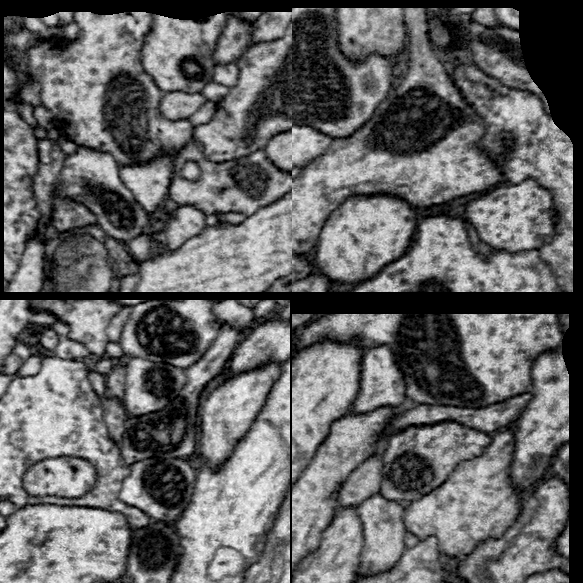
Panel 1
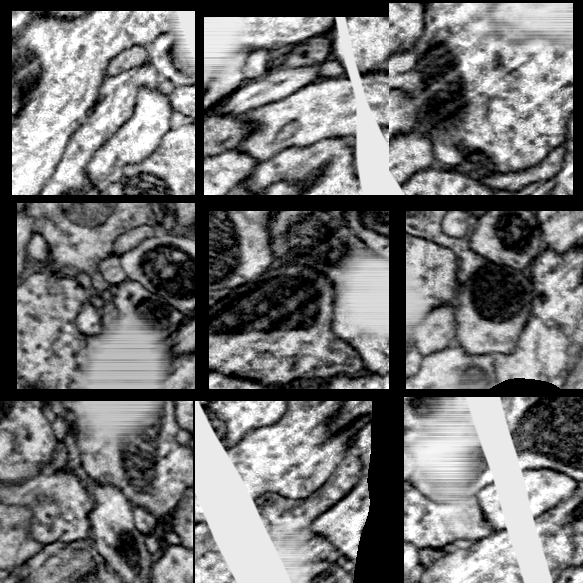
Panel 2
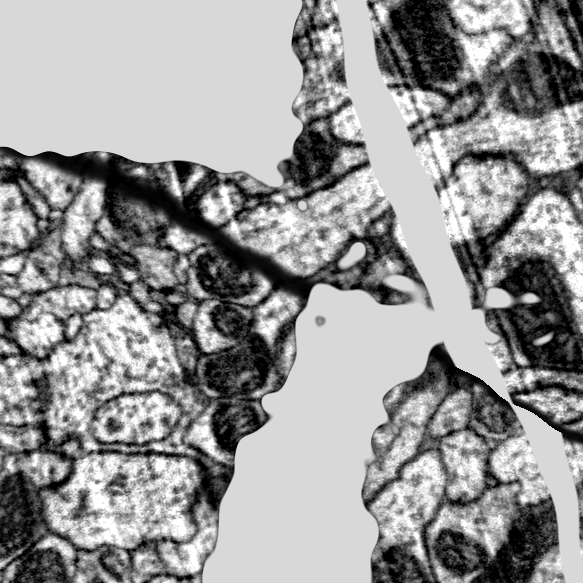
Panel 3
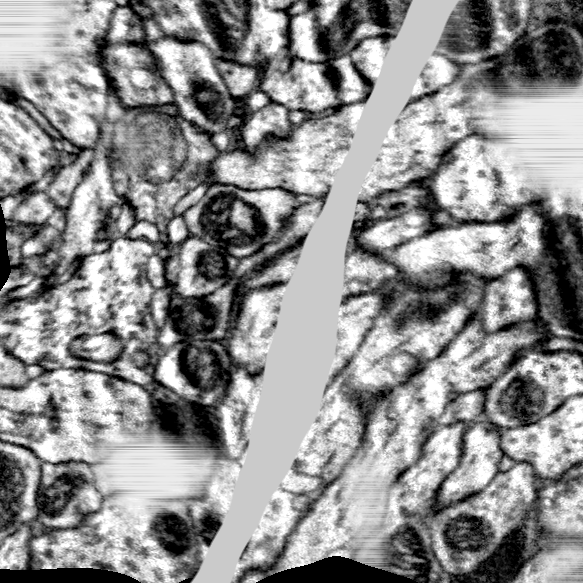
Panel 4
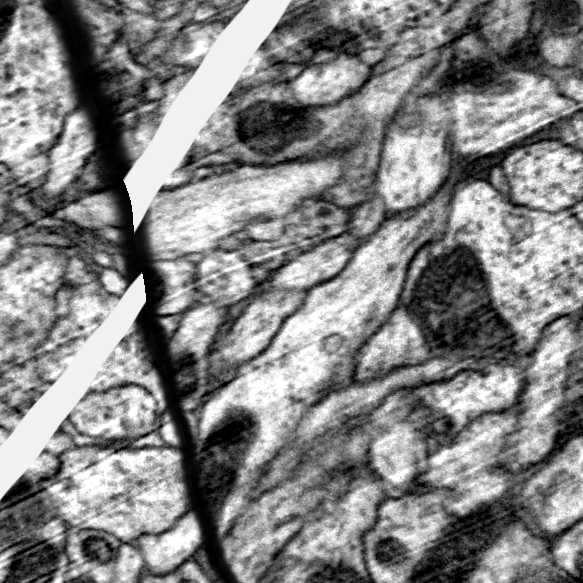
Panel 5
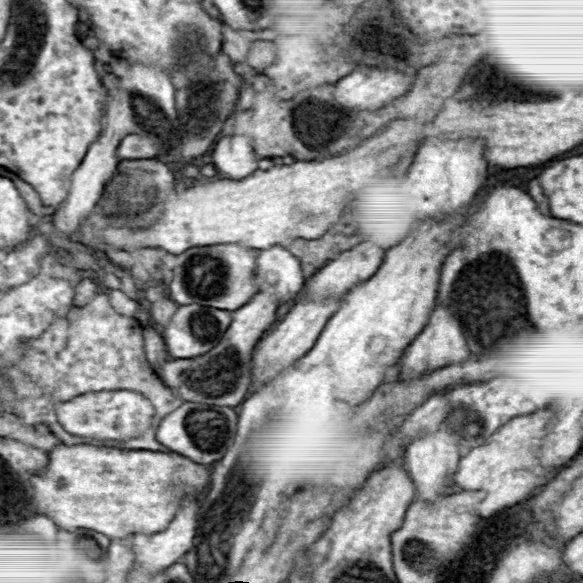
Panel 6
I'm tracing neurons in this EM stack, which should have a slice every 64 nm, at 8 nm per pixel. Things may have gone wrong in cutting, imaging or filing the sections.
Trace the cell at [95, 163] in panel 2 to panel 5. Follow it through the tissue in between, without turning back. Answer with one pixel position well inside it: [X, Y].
[398, 454]

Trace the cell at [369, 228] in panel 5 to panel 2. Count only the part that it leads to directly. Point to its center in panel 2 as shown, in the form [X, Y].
[276, 86]

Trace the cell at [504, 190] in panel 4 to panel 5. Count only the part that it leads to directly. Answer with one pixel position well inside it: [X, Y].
[415, 163]

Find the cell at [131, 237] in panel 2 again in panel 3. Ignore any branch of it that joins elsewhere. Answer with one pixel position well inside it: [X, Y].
[181, 268]

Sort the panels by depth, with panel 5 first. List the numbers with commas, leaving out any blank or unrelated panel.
5, 6, 3, 1, 4, 2

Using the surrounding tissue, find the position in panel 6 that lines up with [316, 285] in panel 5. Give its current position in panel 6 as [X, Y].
[356, 284]

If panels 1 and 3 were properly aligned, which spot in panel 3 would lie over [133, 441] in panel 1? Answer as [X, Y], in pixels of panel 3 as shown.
[206, 379]

